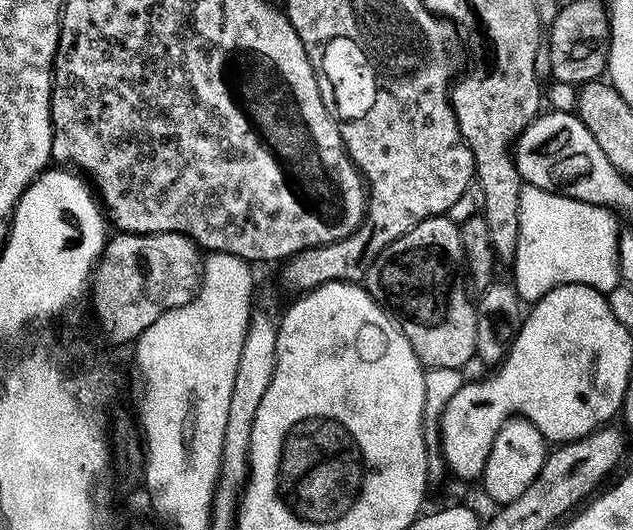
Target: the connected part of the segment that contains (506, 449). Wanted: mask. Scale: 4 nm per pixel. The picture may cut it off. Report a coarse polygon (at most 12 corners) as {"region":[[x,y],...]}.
{"region":[[503,420],[481,465],[498,506],[520,498],[547,455],[530,420]]}

